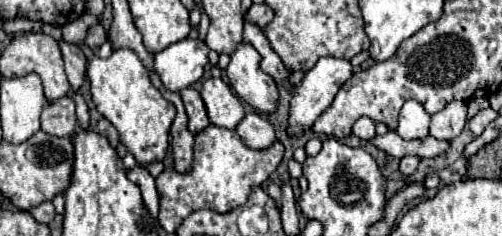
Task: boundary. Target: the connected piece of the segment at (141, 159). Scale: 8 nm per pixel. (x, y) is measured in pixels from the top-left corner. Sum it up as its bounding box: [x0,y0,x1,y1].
[87,49,175,167]

